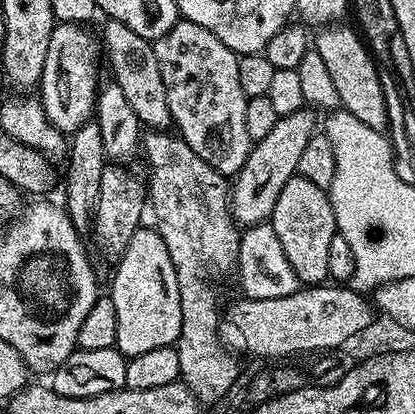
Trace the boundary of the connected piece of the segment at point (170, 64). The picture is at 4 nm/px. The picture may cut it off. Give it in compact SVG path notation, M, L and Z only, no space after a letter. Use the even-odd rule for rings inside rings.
M184 18L178 19L177 24L171 26L171 30L167 30L167 34L163 34L163 38L152 41L152 46L155 50L155 59L159 61L159 74L163 74L163 87L167 89L165 101L169 107L169 113L173 116L173 124L181 139L187 142L187 146L191 146L191 150L195 150L195 154L199 154L199 158L203 158L203 162L207 166L211 166L216 172L222 172L226 178L236 177L237 172L243 166L243 162L247 162L251 147L251 141L247 134L247 97L243 86L239 86L237 53L230 50L227 46L223 46L223 42L219 42L219 38L215 38L215 34L211 34L211 30L203 30L203 26L199 26L195 22Z

